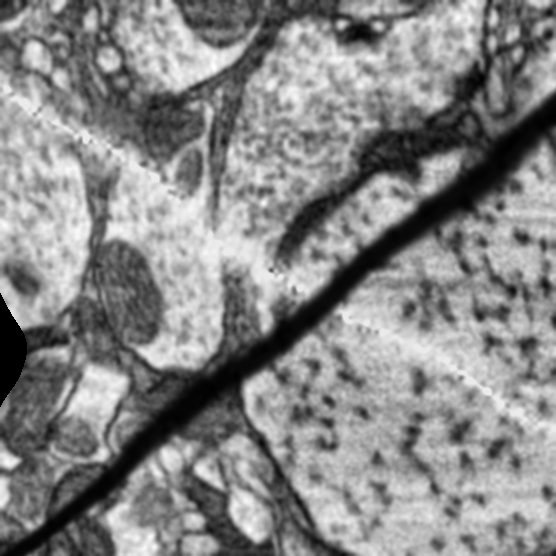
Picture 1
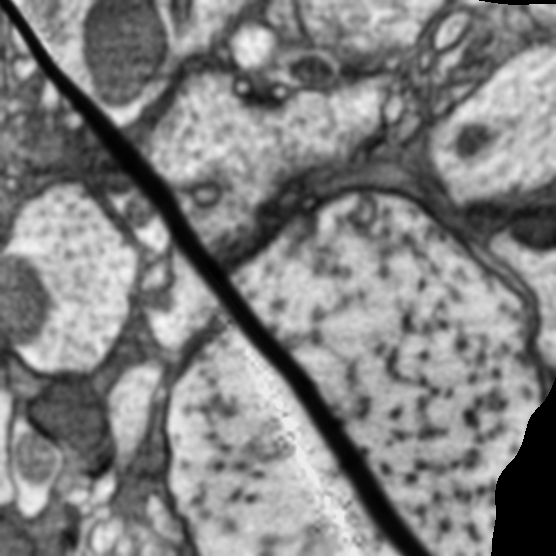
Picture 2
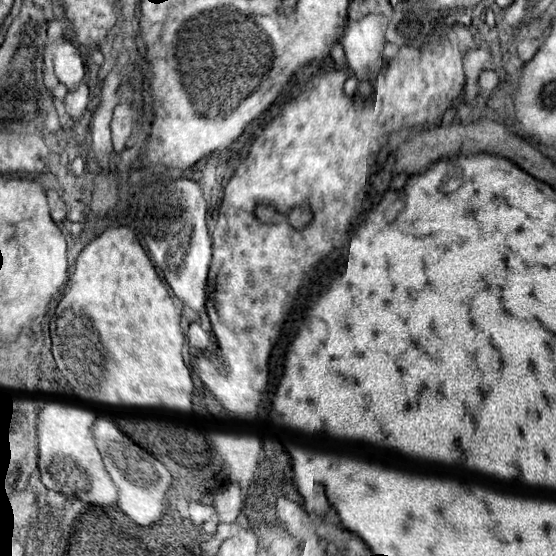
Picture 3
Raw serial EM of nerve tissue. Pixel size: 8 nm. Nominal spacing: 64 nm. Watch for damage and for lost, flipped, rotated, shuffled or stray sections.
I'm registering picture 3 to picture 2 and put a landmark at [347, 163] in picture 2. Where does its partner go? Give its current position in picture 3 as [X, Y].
[435, 131]

